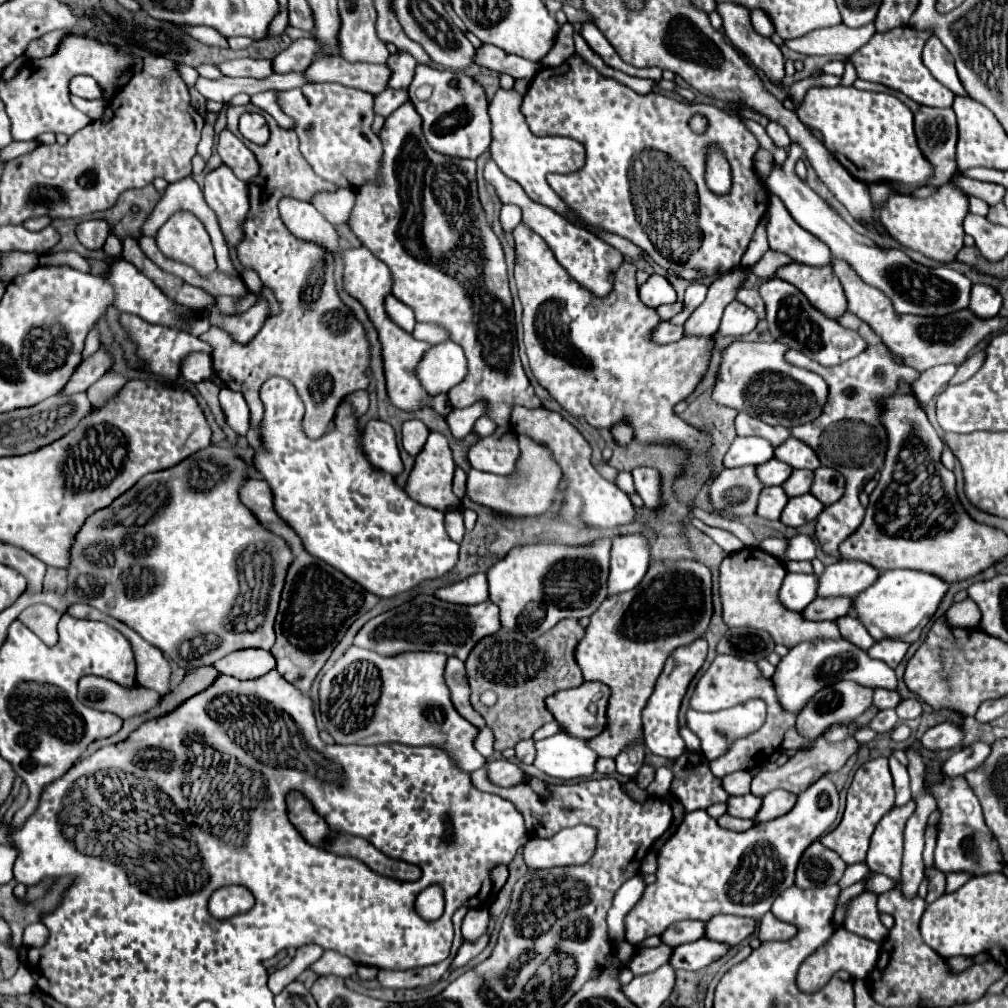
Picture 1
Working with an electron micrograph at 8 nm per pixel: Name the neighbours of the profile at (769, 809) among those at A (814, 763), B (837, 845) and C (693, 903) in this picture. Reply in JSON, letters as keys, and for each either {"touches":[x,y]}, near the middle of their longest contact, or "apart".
{"A":{"touches":[781,789]},"B":"apart","C":{"touches":[780,815]}}

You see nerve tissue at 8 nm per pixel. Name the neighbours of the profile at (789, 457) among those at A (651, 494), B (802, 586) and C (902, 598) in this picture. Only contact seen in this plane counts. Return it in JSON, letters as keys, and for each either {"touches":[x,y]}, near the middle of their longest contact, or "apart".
{"A":"apart","B":"apart","C":"apart"}

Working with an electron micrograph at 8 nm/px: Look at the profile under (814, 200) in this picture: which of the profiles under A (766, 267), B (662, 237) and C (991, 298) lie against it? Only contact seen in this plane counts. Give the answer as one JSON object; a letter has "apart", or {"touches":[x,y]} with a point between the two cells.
{"A":"apart","B":{"touches":[765,187]},"C":{"touches":[969,294]}}

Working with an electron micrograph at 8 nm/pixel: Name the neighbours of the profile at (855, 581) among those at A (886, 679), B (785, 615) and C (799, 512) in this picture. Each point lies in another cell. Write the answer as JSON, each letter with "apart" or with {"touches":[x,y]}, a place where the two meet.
{"A":"apart","B":"apart","C":"apart"}

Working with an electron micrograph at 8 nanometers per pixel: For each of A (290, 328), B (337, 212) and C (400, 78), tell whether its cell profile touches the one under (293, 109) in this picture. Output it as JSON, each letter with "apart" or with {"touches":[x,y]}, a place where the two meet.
{"A":{"touches":[309,162]},"B":{"touches":[346,188]},"C":"apart"}

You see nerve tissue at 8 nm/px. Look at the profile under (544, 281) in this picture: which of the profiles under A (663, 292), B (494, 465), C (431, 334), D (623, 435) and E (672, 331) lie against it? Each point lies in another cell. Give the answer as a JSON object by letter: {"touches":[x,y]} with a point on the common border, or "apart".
{"A":{"touches":[643,302]},"B":"apart","C":"apart","D":{"touches":[628,426]},"E":{"touches":[660,343]}}

